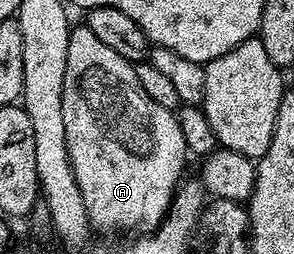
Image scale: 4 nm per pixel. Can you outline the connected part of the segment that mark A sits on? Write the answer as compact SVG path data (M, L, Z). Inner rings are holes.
M84 23L78 24L78 29L76 26L70 28L69 31L67 61L63 71L61 107L63 135L65 136L67 155L69 156L69 166L79 189L79 195L83 201L89 225L94 230L102 229L103 232L109 233L112 229L133 229L136 225L147 224L148 221L153 221L152 223L160 222L169 210L169 204L183 175L181 174L181 164L185 161L185 133L177 126L177 121L173 118L175 116L174 110L167 107L159 107L159 103L155 103L155 99L151 99L151 95L147 95L143 91L143 87L139 87L139 79L133 73L133 65L129 60L123 55L116 53L111 47L107 47L107 43L103 43L98 39Z

